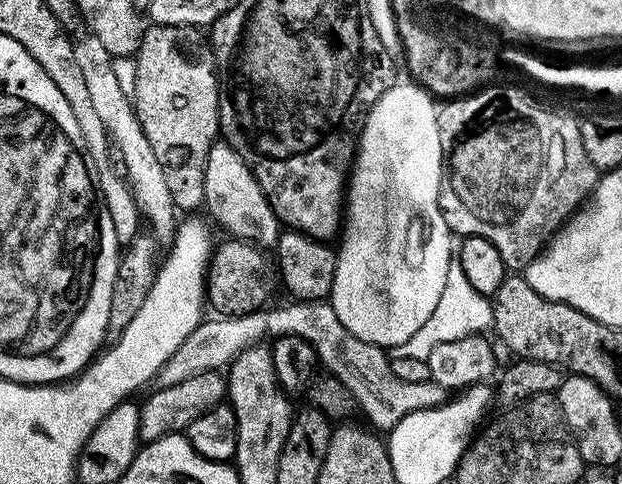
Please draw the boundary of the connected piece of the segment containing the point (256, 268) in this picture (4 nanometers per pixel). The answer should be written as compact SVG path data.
M223 239L214 246L211 254L211 262L207 265L207 280L205 282L205 301L208 306L215 308L214 312L221 317L240 317L256 313L258 309L264 308L267 301L275 293L275 281L277 285L277 269L272 258L258 245L252 245L249 241L236 241L234 239Z

